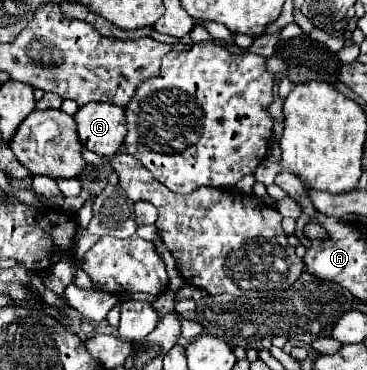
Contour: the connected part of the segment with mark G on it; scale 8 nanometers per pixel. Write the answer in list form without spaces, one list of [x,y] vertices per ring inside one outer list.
[[[89,103],[73,115],[79,141],[101,157],[113,157],[127,135],[125,111],[119,105]]]

